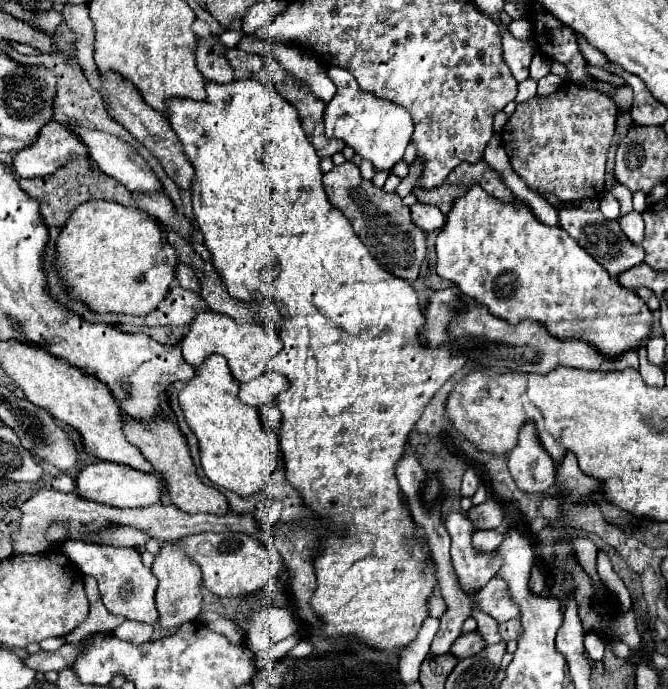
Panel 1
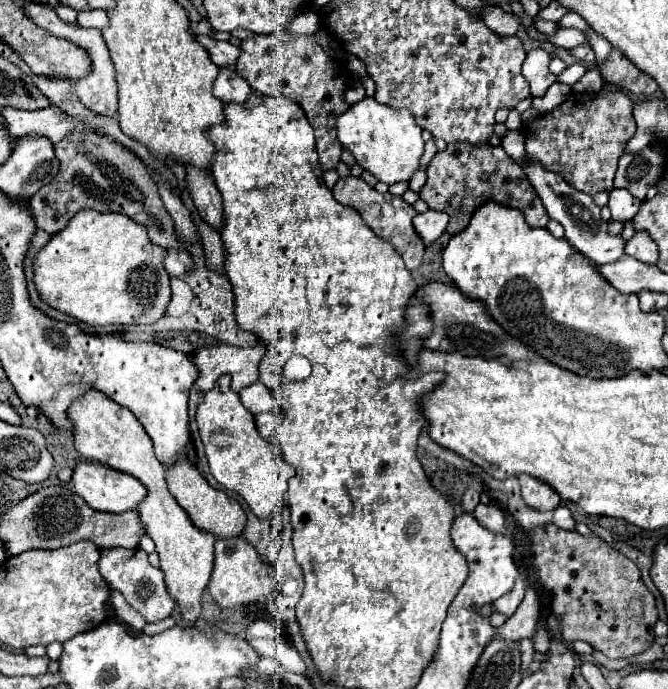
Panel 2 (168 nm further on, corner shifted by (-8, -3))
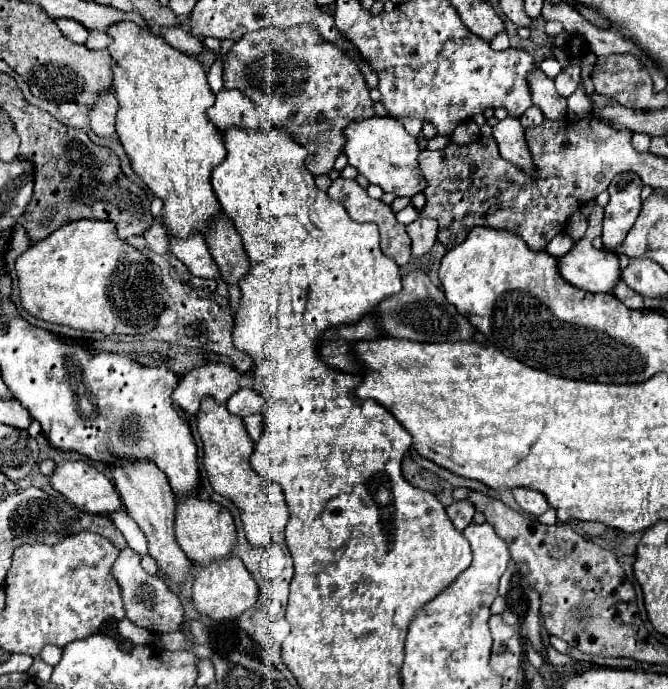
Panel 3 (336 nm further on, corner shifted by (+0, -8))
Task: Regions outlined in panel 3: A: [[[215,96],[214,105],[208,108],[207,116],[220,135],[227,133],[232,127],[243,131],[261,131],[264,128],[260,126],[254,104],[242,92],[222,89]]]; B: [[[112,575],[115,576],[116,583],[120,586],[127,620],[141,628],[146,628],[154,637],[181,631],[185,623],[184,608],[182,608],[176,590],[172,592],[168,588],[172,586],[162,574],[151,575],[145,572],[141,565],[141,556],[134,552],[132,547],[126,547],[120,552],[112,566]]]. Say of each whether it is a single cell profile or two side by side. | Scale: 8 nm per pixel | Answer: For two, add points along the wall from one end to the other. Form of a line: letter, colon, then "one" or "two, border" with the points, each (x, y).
A: one
B: one

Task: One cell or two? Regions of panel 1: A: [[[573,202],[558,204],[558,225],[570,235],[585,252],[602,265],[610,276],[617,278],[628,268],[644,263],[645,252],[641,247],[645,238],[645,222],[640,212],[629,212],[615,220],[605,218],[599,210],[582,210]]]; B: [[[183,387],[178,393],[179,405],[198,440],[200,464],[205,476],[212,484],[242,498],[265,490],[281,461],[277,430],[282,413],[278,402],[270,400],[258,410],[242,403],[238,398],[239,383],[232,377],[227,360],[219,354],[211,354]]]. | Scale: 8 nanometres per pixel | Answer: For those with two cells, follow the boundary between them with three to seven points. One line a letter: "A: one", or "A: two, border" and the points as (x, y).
A: two, border (617, 219), (621, 231), (633, 243), (640, 245)
B: two, border (258, 410), (257, 413), (263, 424), (270, 431), (276, 433)

